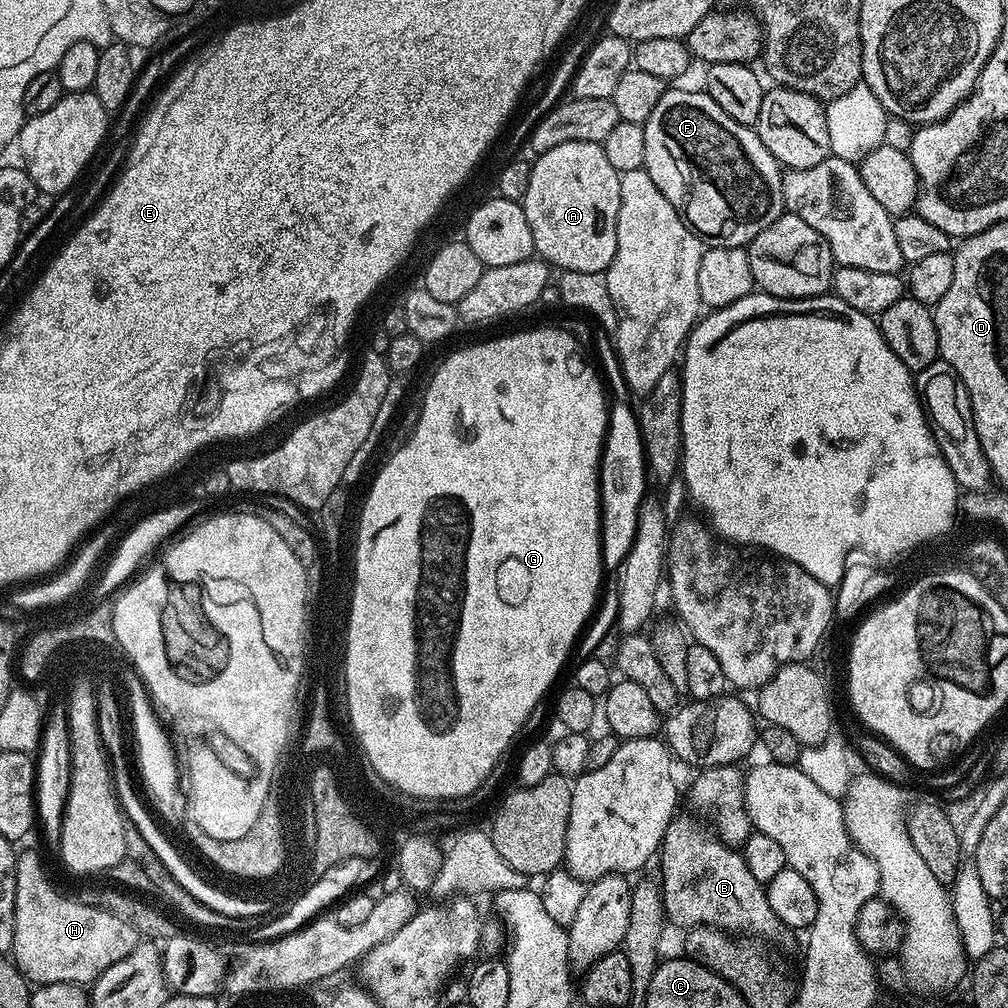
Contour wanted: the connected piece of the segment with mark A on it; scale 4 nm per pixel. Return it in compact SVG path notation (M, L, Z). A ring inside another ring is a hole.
M562 142L562 146L554 146L554 150L541 152L535 159L531 161L530 186L526 186L522 201L526 222L530 222L530 234L534 234L535 255L553 269L558 268L561 273L607 272L610 262L614 262L618 246L621 173L616 172L614 166L610 166L610 158L606 158L603 143Z

